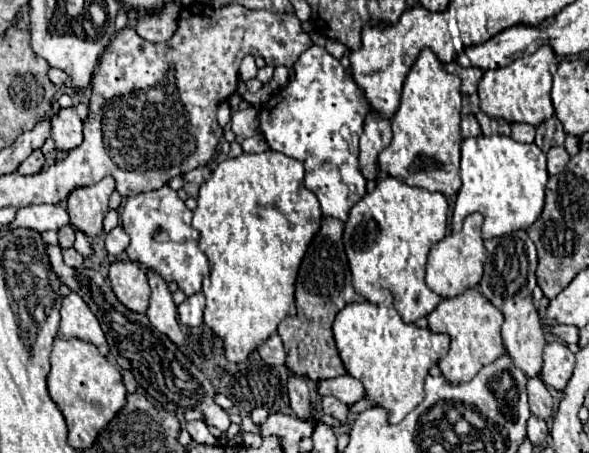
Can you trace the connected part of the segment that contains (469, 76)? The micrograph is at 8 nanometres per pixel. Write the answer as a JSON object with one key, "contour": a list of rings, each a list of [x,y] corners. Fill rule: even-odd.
{"contour":[[[455,63],[445,65],[447,71],[451,71],[451,67],[455,69],[455,75],[461,77],[461,91],[463,91],[463,93],[475,93],[475,91],[477,91],[477,83],[479,83],[483,71],[481,71],[481,69],[473,69],[473,67],[465,69],[465,67],[459,67],[459,65],[455,65]]]}

